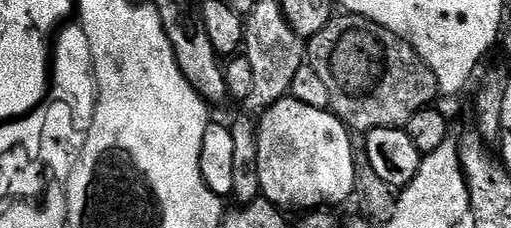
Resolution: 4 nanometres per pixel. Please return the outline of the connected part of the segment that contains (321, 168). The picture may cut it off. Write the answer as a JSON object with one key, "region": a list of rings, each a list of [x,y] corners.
{"region":[[[284,99],[271,105],[258,118],[259,166],[261,167],[262,196],[284,211],[303,209],[311,211],[320,208],[322,202],[337,205],[354,196],[354,151],[353,137],[350,132],[311,133],[311,126],[325,126],[330,116],[317,107],[307,106],[294,99]]]}

